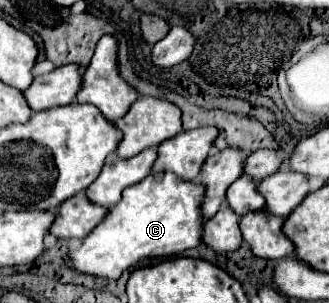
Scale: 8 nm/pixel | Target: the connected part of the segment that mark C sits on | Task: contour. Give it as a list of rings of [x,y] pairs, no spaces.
[[[157,173],[145,177],[139,187],[141,193],[135,193],[135,185],[127,187],[121,201],[109,209],[105,219],[83,239],[77,249],[69,251],[69,269],[81,275],[119,279],[127,269],[145,267],[153,259],[175,257],[201,243],[201,203],[205,191],[201,183],[181,181],[169,173]]]

